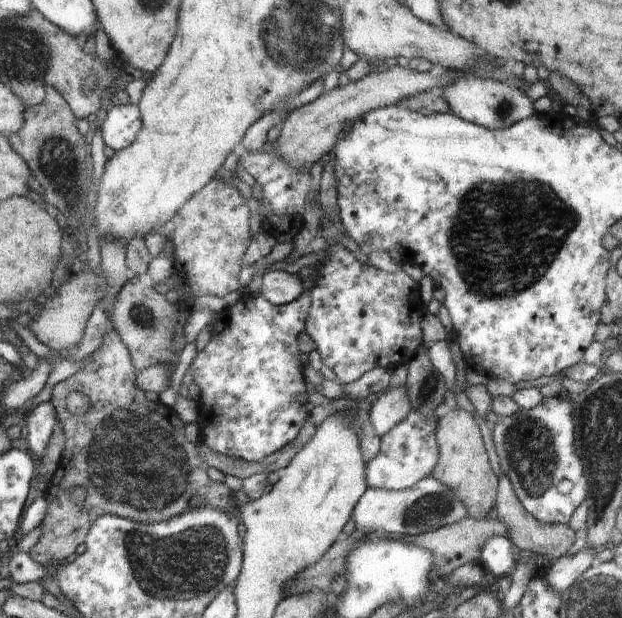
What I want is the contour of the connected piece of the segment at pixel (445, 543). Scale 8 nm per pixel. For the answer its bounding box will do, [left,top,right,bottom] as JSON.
[392,516,510,578]

